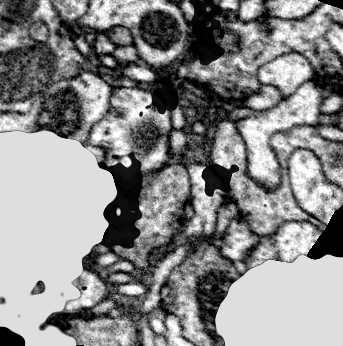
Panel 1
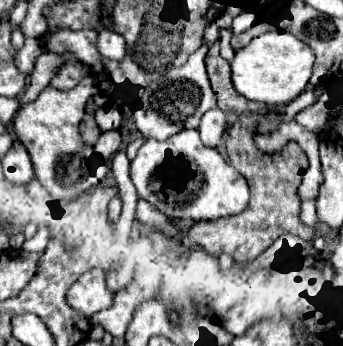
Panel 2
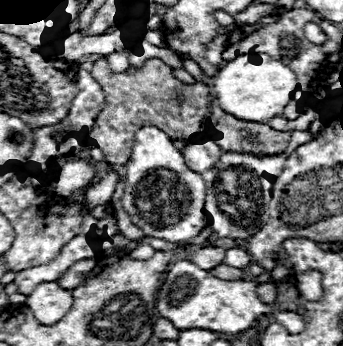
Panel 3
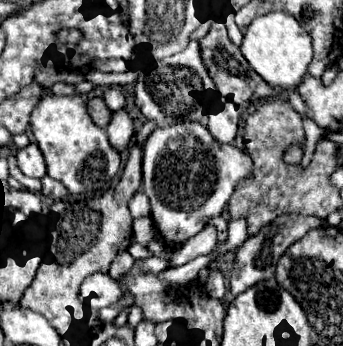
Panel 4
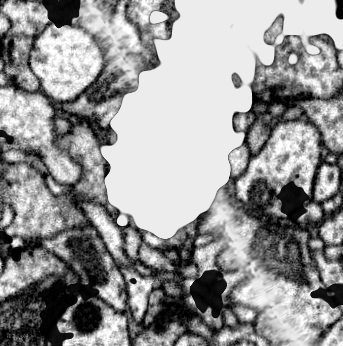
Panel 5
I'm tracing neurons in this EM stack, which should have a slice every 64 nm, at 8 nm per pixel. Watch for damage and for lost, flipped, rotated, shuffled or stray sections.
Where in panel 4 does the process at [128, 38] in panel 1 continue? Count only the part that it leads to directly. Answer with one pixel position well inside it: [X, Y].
[101, 115]

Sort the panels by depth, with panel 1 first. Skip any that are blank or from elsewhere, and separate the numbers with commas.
1, 2, 3, 4, 5

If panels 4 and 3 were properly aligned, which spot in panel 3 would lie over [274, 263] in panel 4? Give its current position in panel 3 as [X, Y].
[54, 127]

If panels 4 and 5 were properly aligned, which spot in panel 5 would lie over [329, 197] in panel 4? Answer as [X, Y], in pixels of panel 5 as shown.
[25, 217]

